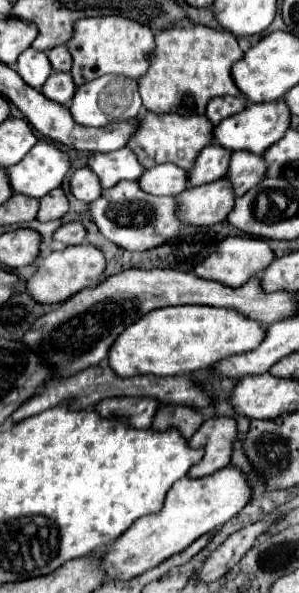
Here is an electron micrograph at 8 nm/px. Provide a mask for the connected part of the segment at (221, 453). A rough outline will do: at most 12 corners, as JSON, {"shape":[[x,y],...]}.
{"shape":[[205,419],[189,439],[205,455],[187,477],[201,479],[227,467],[235,435],[233,419]]}

